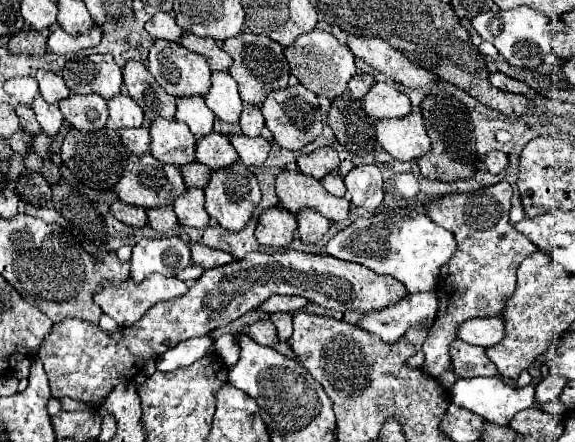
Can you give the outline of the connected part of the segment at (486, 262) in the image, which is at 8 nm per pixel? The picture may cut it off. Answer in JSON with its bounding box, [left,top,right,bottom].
[423,180,537,378]

